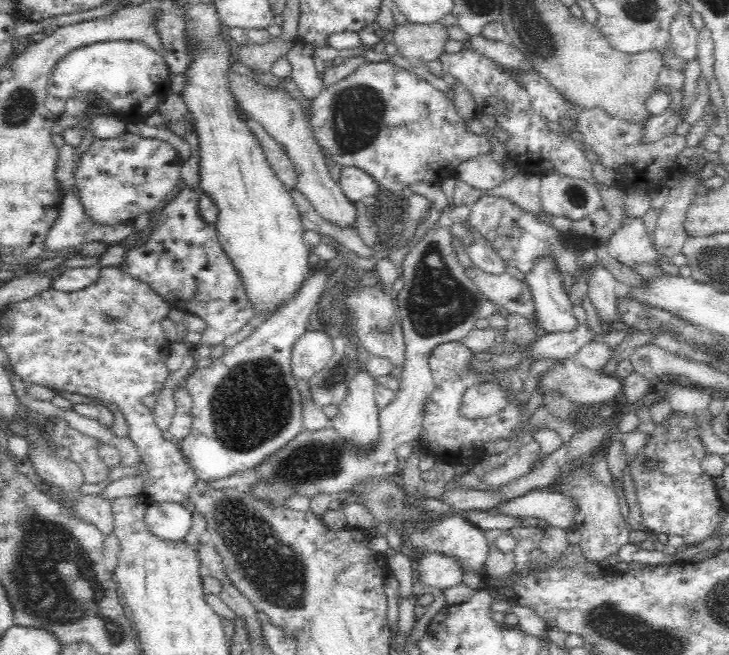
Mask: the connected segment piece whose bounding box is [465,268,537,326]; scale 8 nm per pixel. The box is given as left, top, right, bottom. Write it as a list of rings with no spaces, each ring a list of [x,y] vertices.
[[[465,269],[468,277],[476,282],[480,291],[508,315],[522,316],[529,324],[537,325],[536,306],[525,281],[510,277],[510,274],[491,276],[480,269]]]

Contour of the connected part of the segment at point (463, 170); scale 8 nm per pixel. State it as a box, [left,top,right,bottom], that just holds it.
[456,155,506,192]

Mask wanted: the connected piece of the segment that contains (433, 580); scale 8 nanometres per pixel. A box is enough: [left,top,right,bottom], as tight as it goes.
[415,550,467,590]

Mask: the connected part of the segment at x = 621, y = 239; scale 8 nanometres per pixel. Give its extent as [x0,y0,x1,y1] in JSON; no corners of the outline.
[606,216,659,263]

